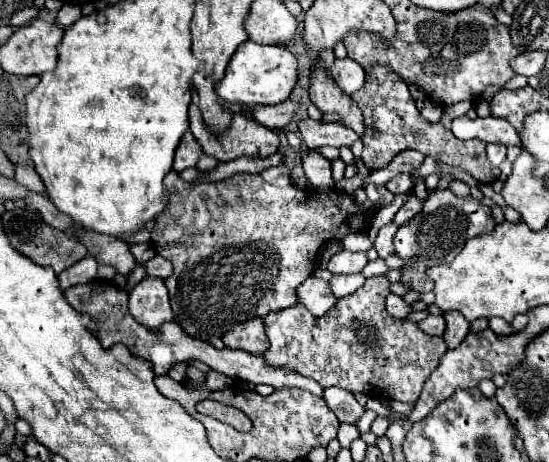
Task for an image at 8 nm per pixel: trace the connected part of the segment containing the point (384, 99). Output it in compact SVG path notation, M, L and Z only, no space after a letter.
M374 66L366 74L364 86L352 94L352 100L358 104L364 116L364 152L362 162L368 170L384 168L398 152L402 150L418 150L436 162L444 162L450 166L456 166L464 172L468 172L472 178L476 178L480 184L492 184L500 170L492 166L486 158L486 142L482 140L458 140L450 130L446 130L442 124L430 124L422 120L420 112L414 106L414 98L408 92L408 86L402 78L398 78L390 68L386 66Z

